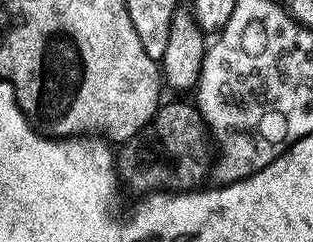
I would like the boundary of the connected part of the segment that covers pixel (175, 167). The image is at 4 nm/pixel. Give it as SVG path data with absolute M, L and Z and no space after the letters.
M165 101L156 115L139 130L134 137L128 139L115 151L114 169L119 181L124 182L132 190L137 190L140 196L147 196L153 192L191 192L201 185L205 177L209 177L213 151L210 149L210 135L208 127L204 124L204 117L191 101L168 102Z

